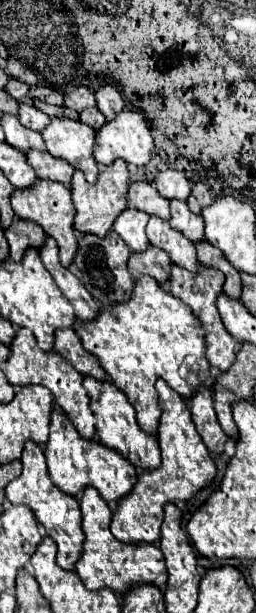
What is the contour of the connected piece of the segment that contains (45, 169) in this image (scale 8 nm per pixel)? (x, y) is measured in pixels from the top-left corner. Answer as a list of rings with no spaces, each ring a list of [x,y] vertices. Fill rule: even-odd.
[[[28,150],[26,158],[28,158],[30,166],[34,168],[34,172],[38,174],[38,178],[56,180],[56,182],[62,182],[64,186],[70,186],[74,168],[64,158],[56,158],[52,154],[48,154],[46,150]]]

